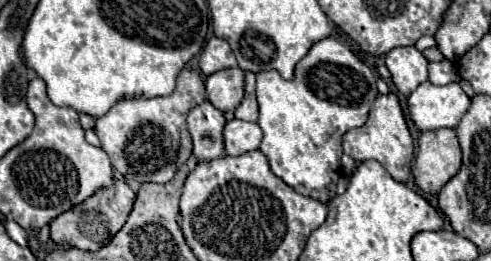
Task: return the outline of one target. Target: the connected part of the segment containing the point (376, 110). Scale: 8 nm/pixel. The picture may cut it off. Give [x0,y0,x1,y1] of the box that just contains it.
[342,93,414,183]

